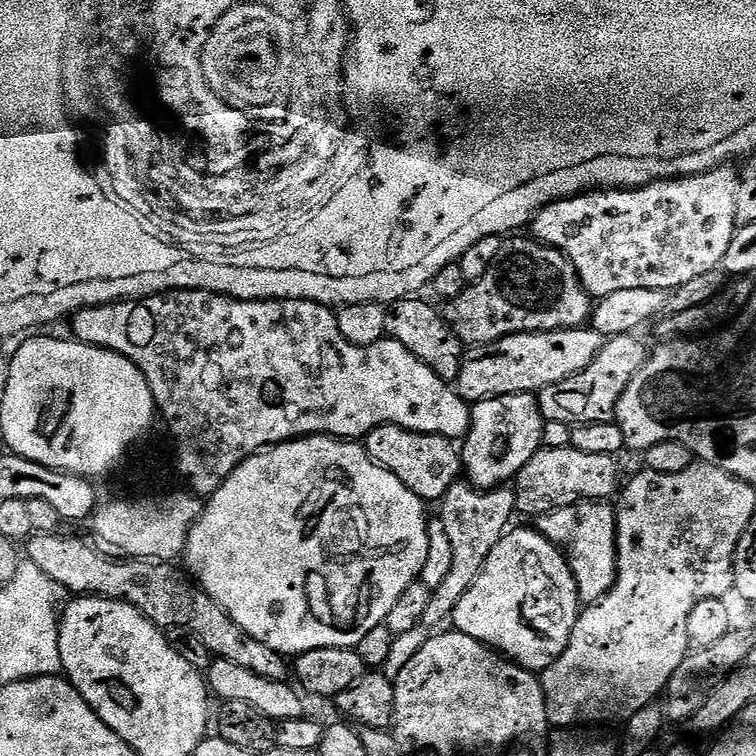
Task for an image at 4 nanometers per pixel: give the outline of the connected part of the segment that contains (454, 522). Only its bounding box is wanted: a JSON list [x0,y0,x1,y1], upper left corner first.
[423,482,516,630]

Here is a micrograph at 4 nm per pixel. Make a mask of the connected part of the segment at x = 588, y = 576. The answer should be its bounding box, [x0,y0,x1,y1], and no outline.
[534,500,616,605]

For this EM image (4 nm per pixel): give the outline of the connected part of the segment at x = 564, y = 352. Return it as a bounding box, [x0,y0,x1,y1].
[454,326,605,402]

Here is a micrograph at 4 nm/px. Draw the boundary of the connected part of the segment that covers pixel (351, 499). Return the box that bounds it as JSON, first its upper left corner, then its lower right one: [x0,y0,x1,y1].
[182,436,429,654]

